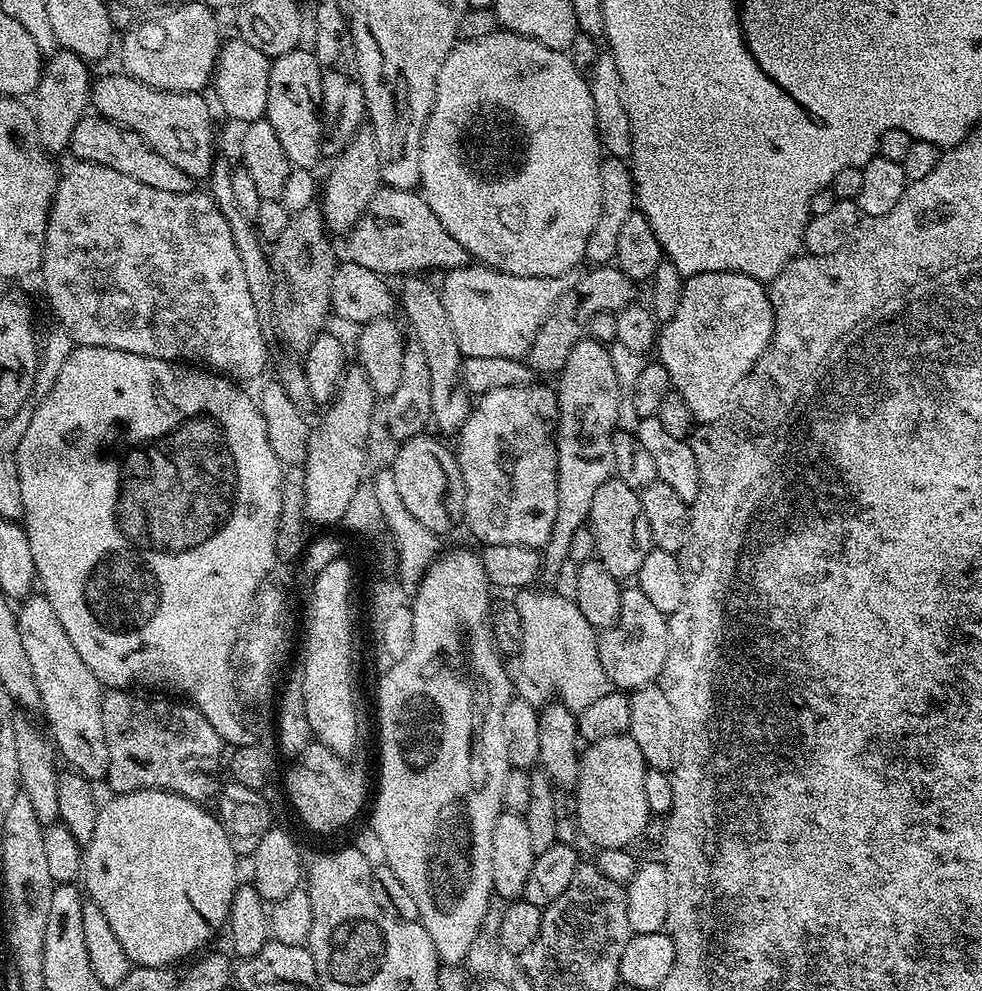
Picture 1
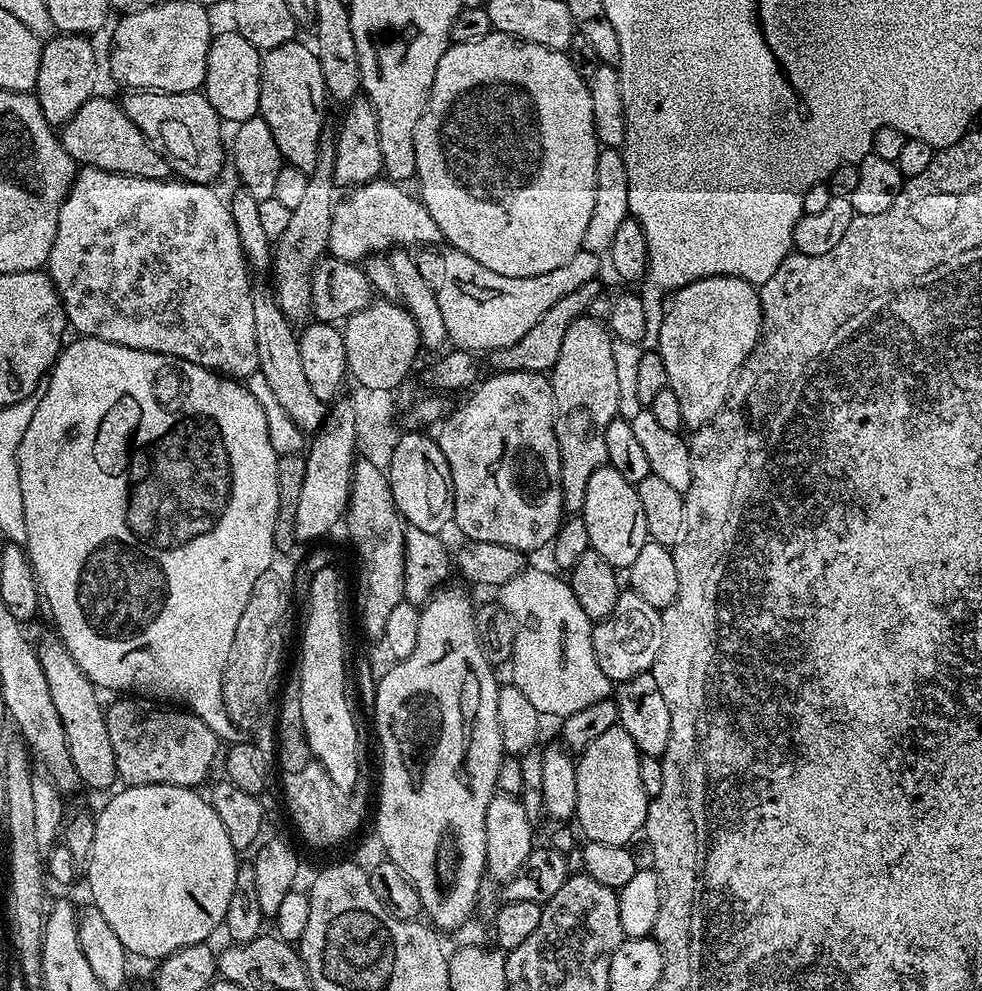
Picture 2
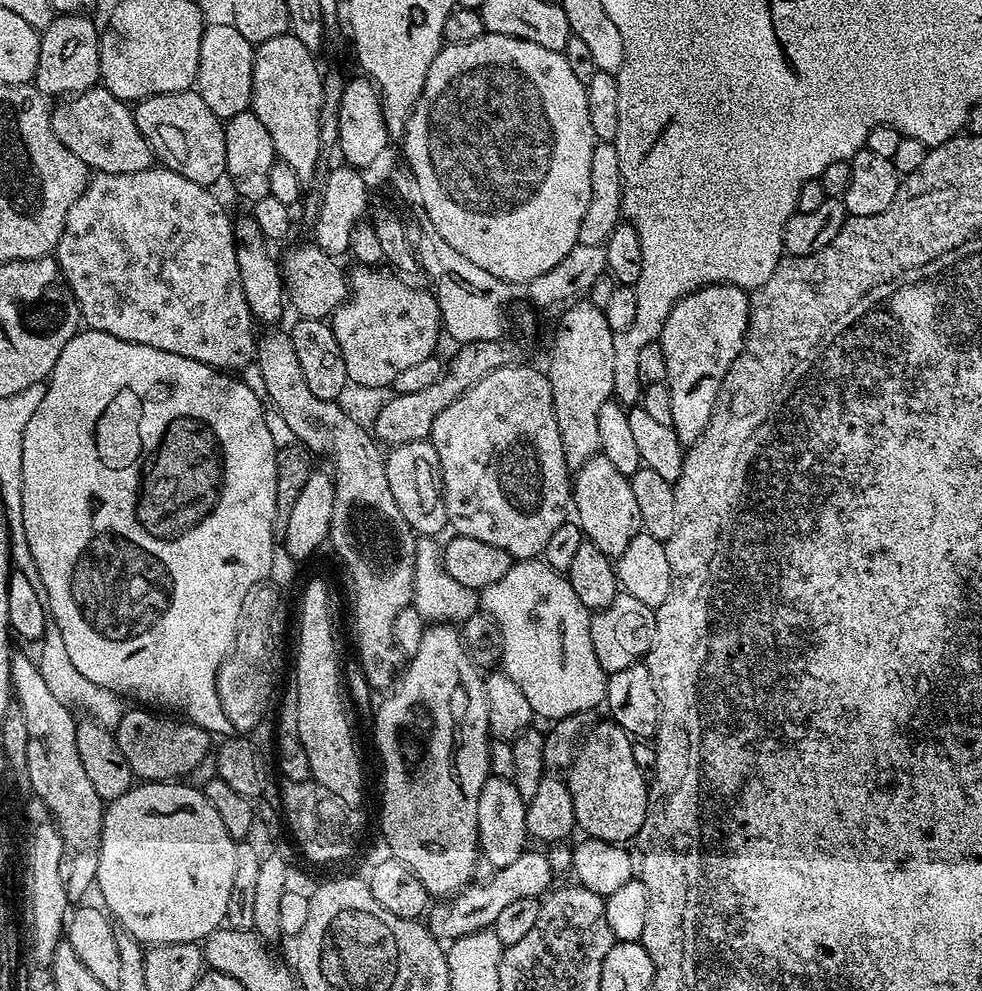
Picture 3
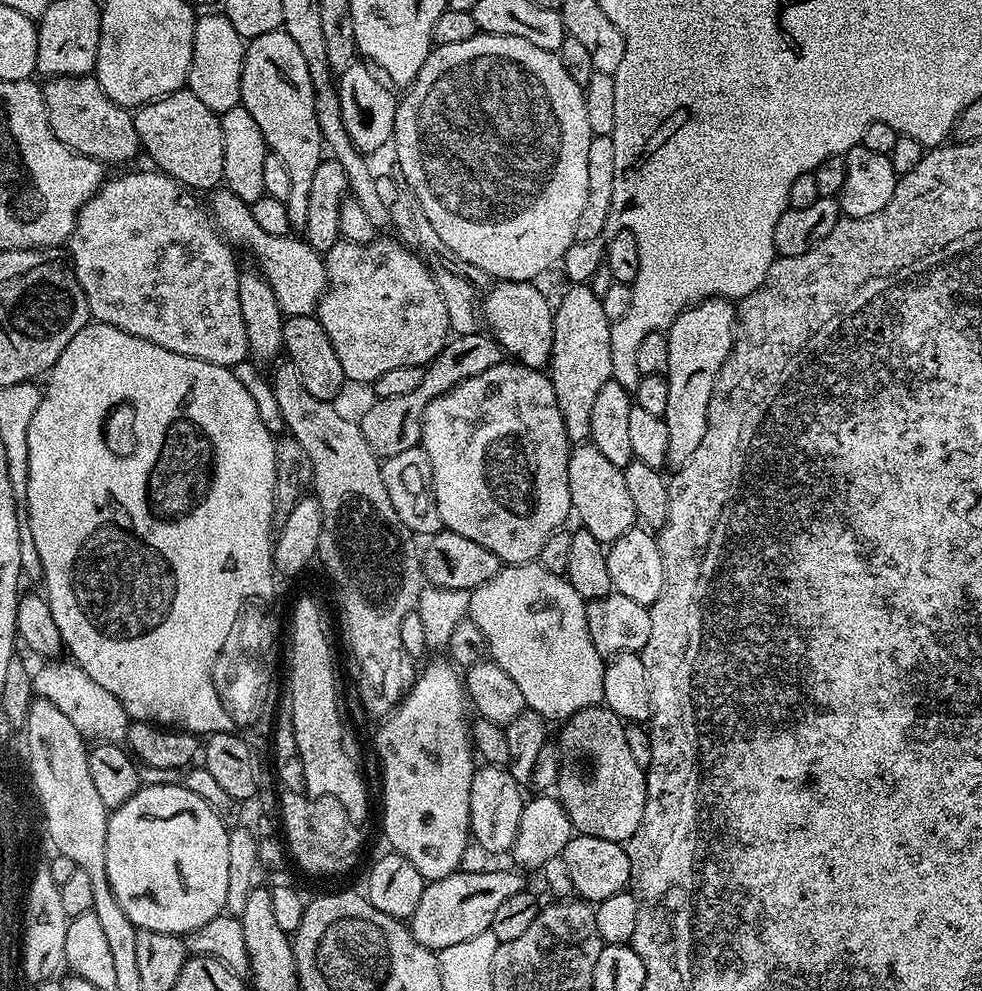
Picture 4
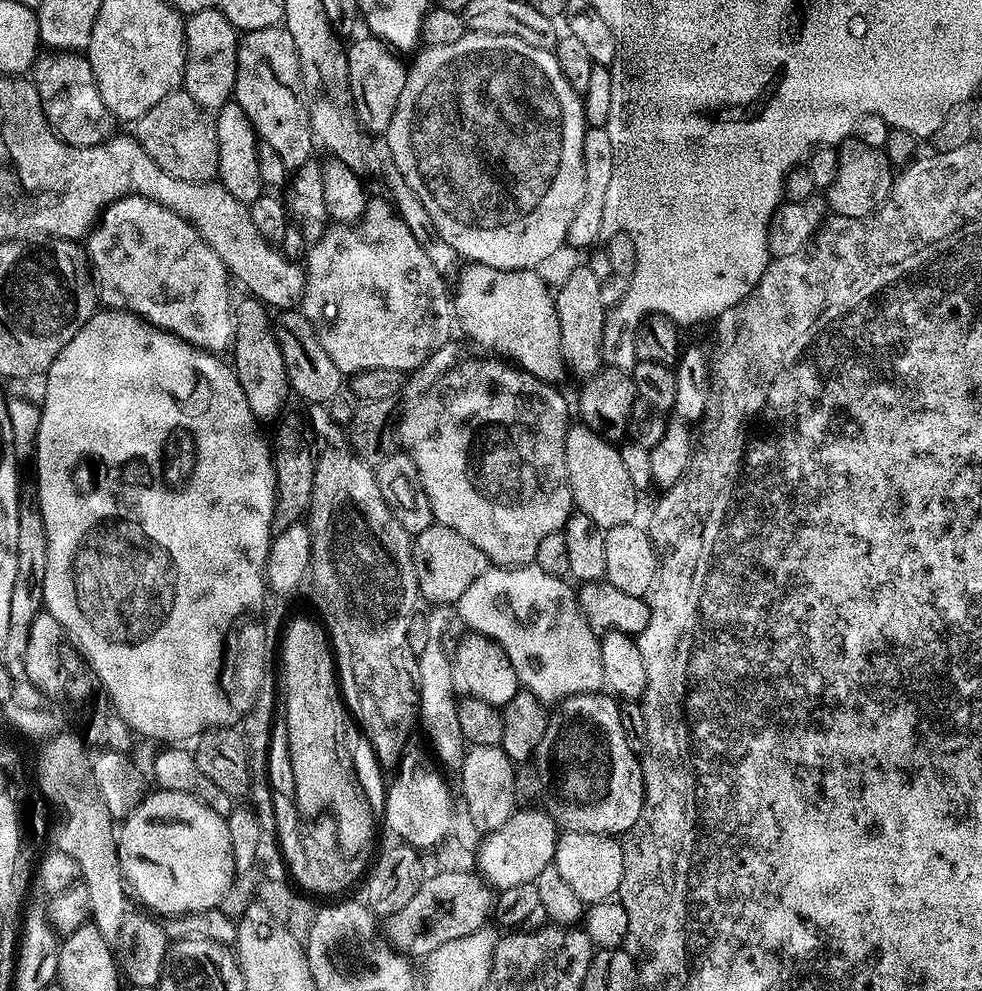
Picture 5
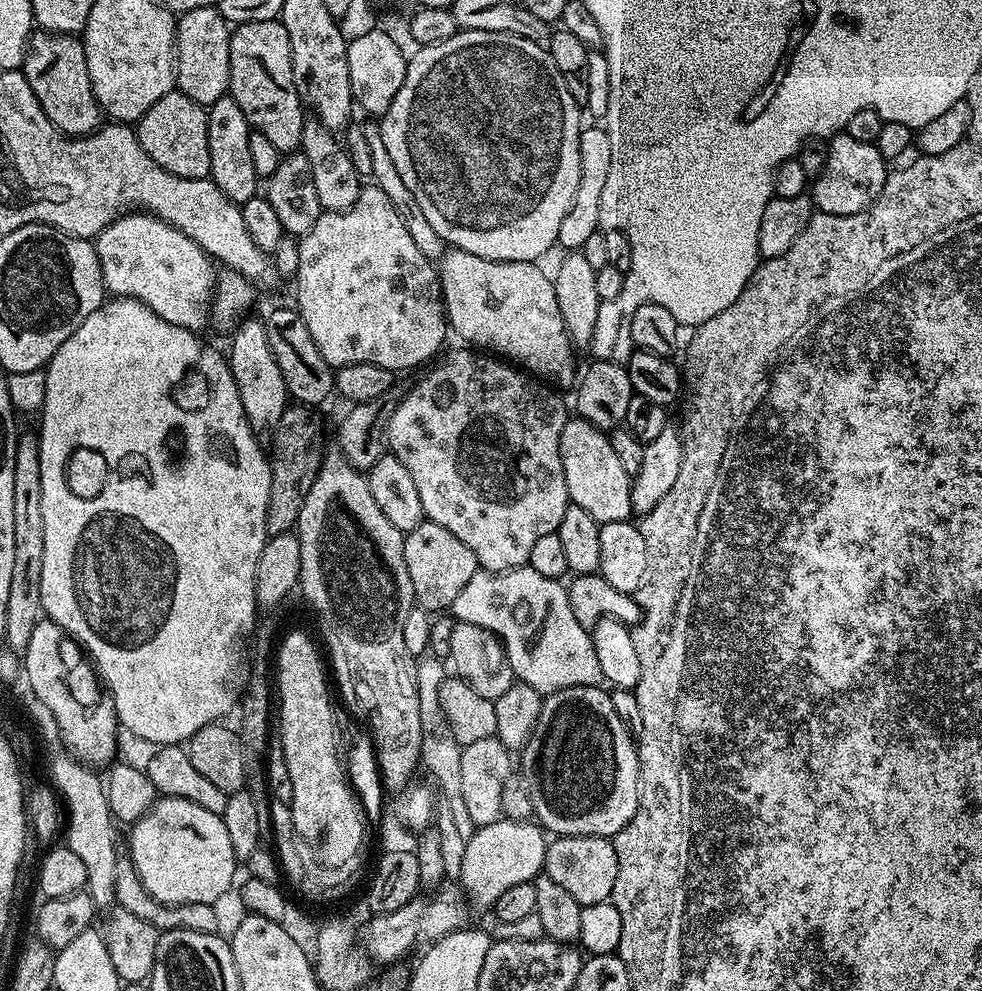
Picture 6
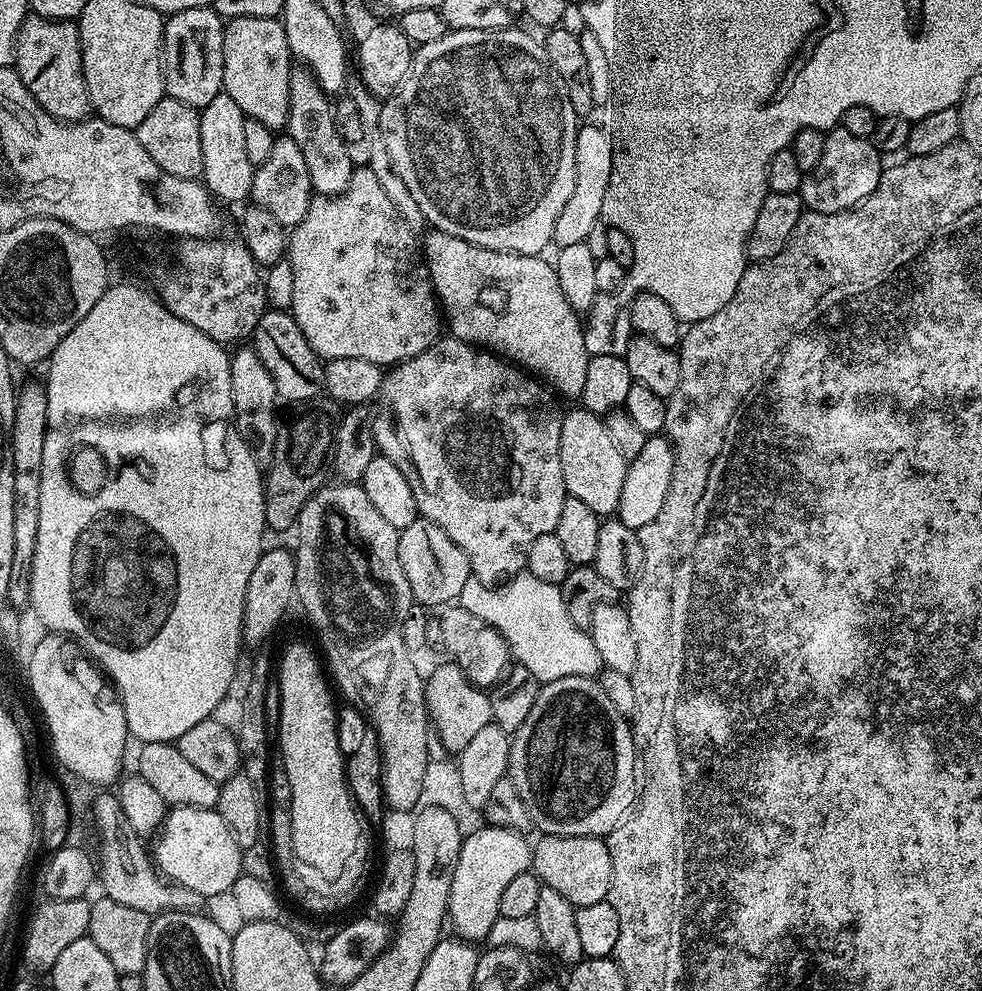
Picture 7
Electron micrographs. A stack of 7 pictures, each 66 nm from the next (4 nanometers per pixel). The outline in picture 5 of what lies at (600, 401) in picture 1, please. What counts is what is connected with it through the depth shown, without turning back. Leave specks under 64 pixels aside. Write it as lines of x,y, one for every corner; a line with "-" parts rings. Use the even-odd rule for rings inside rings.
587,266
576,268
564,280
564,285
555,289
558,330
560,331
560,349
564,367
581,378
592,377
600,371
606,345
606,309
602,302
602,290
598,278
590,274

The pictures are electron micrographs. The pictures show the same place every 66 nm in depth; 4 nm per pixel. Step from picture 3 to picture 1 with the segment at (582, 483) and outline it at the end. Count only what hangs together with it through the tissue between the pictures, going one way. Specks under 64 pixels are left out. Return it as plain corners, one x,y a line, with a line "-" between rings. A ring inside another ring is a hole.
615,478
598,486
598,494
594,494
594,506
590,506
587,527
594,534
596,556
610,570
610,574
617,578
635,577
646,554
654,546
646,514
640,512
639,491

